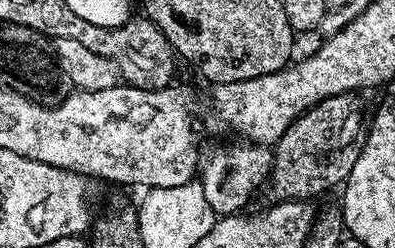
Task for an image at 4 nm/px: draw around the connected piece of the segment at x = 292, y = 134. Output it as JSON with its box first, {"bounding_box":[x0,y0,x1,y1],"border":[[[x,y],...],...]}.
{"bounding_box":[269,93,365,201],"border":[[[348,93],[323,99],[314,103],[285,129],[279,142],[274,144],[271,156],[269,188],[272,200],[311,201],[314,195],[321,194],[329,187],[338,188],[346,180],[353,165],[357,165],[359,156],[358,150],[347,151],[347,146],[355,138],[360,138],[365,127],[359,97],[358,94]]]}

